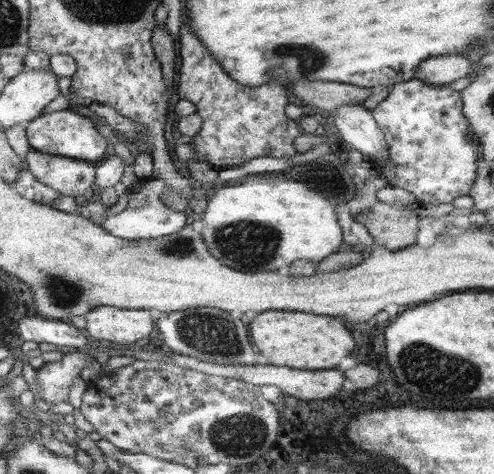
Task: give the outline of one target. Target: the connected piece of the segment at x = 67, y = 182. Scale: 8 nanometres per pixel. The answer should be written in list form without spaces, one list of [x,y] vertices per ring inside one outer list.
[[[32,148],[25,157],[27,167],[38,181],[61,195],[83,199],[95,185],[97,163],[62,155],[50,155]]]

